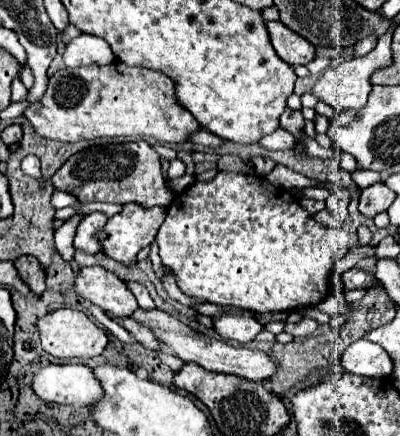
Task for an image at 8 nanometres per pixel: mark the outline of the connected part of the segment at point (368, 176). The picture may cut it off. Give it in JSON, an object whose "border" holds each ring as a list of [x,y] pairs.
{"border":[[[359,168],[359,170],[353,170],[353,172],[351,172],[351,178],[353,178],[353,182],[355,182],[359,188],[367,188],[367,186],[371,186],[373,182],[381,180],[381,176],[379,176],[377,172],[363,170],[363,168]]]}

